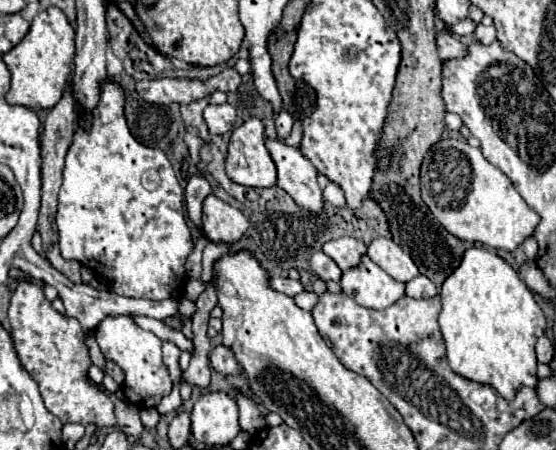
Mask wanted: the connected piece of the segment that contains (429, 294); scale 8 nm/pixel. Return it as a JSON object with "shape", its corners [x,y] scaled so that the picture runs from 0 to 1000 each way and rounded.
{"shape":[[[750,613],[739,627],[732,627],[728,653],[739,662],[779,662],[790,653],[790,644],[768,613]]]}

